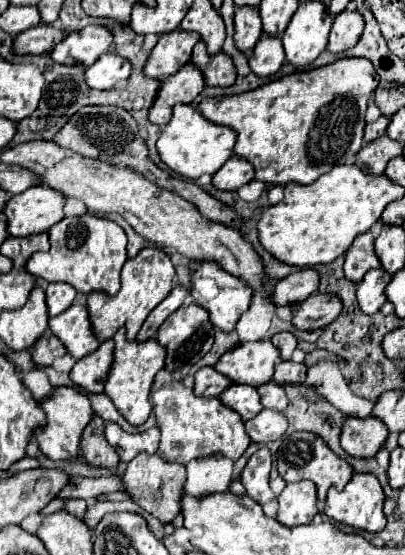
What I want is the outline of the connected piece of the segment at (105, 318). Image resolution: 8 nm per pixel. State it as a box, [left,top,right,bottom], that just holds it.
[86,248,174,342]

